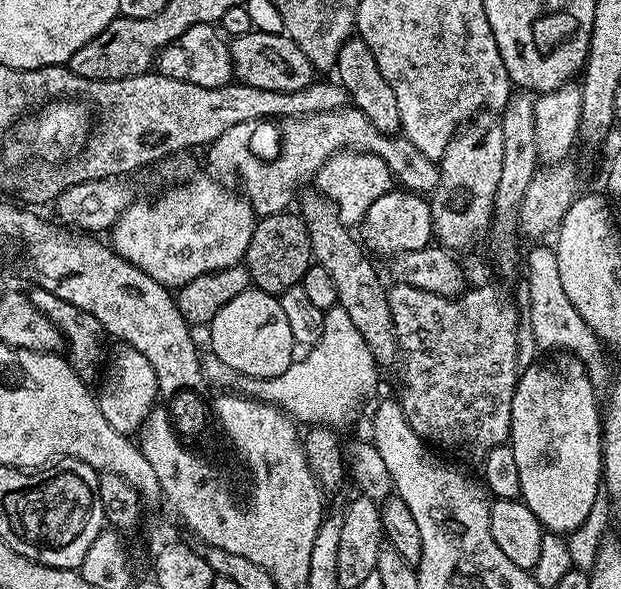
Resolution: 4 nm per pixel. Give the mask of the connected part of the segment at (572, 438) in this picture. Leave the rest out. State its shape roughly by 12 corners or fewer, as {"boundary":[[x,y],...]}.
{"boundary":[[560,351],[519,374],[520,497],[567,535],[602,493],[602,405]]}

